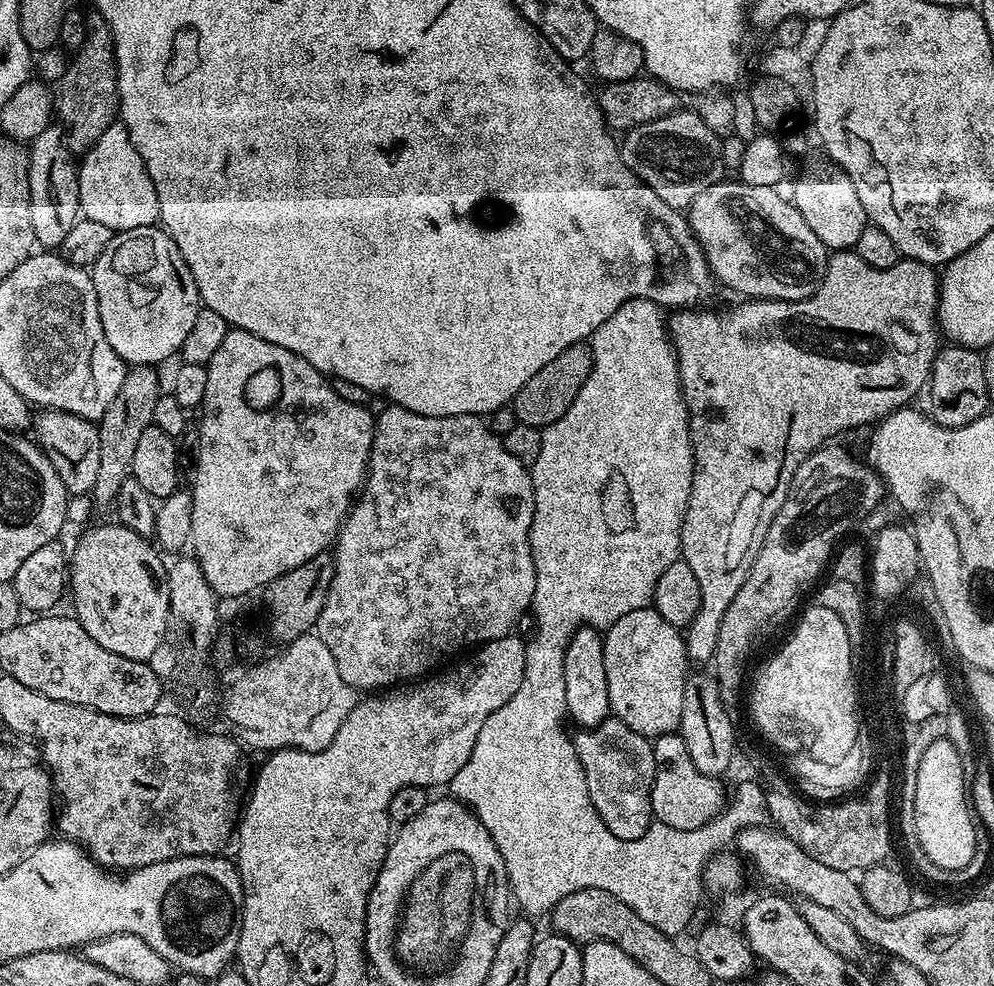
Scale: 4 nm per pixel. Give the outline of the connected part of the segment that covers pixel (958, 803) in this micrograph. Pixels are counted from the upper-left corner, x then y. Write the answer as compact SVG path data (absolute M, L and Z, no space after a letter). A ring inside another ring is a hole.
M946 738L930 743L918 767L914 789L914 826L918 842L922 850L926 850L926 858L942 870L958 871L970 865L978 847L978 831L968 809L967 787L958 750L954 750Z

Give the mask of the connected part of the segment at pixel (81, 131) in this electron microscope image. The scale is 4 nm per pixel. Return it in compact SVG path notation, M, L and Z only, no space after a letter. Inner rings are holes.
M92 10L84 18L82 46L75 49L74 55L69 59L66 74L62 74L54 92L54 112L58 117L59 127L64 129L64 140L73 156L80 158L85 152L90 151L92 144L98 142L98 138L102 138L102 134L106 134L108 127L117 123L119 110L120 91L116 81L116 46L112 39L112 31L106 18L102 18L100 12Z

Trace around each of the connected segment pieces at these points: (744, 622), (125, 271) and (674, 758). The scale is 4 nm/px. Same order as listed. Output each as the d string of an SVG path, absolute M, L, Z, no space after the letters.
M832 447L816 449L798 466L790 482L786 502L782 502L782 510L774 514L774 522L770 522L770 530L766 530L766 538L758 550L754 566L750 566L750 574L746 574L742 590L738 590L738 595L734 597L734 602L730 602L726 615L722 618L722 627L718 630L718 646L710 664L714 669L718 690L725 704L729 706L735 705L735 700L744 688L744 667L748 664L748 655L752 652L752 639L755 638L756 631L763 624L770 623L775 616L782 615L803 594L807 584L815 585L821 579L820 571L827 566L836 539L838 542L846 534L846 530L856 528L859 520L866 519L879 506L880 499L885 499L884 482L871 464L863 459L855 460L844 448Z
M163 227L135 228L115 233L110 246L102 250L98 262L92 265L90 275L98 294L98 314L102 318L102 330L106 330L106 342L114 346L114 354L118 354L125 365L160 366L163 360L179 353L202 305L194 274L190 274L190 266L186 266L178 246Z
M676 732L655 737L652 749L656 763L656 777L652 787L652 814L659 823L674 826L674 830L698 830L698 826L706 826L710 818L714 818L724 809L726 788L714 776L702 774L694 762L690 762L690 754L686 754L686 742Z

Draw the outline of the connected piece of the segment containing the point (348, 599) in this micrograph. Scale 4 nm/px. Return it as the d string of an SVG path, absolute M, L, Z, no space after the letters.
M393 404L384 406L380 416L375 417L374 427L372 429L372 449L368 455L368 475L365 476L362 485L362 491L357 495L348 517L340 525L340 535L334 541L334 555L336 557L336 569L334 570L334 582L330 582L330 590L326 594L326 604L322 606L322 614L318 618L314 632L320 636L322 642L326 644L330 653L334 654L335 665L338 666L338 673L342 674L342 678L352 688L357 690L388 690L393 686L399 685L401 682L412 682L417 678L423 677L425 674L431 673L437 666L443 665L447 656L452 656L455 652L463 653L465 650L475 649L482 644L489 644L491 640L497 640L503 636L509 635L513 631L512 628L520 620L520 615L527 613L532 606L534 598L534 582L536 575L534 574L534 558L530 550L530 526L534 518L534 486L532 485L531 471L522 462L518 462L518 458L514 458L514 454L510 454L510 450L506 450L503 439L497 436L487 423L479 416L423 416L422 414L414 414L410 410L406 410L402 406Z

